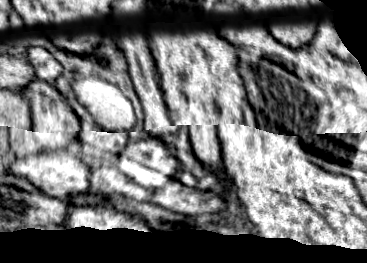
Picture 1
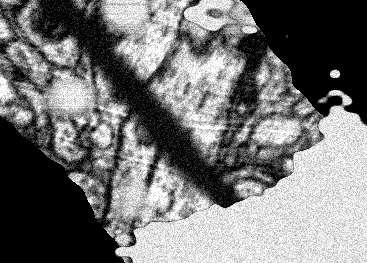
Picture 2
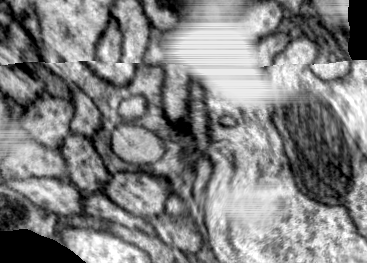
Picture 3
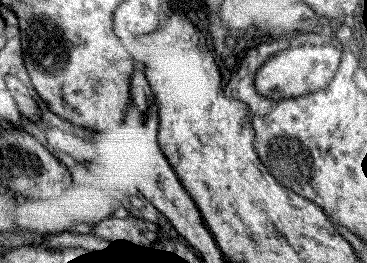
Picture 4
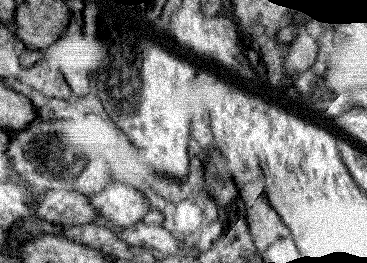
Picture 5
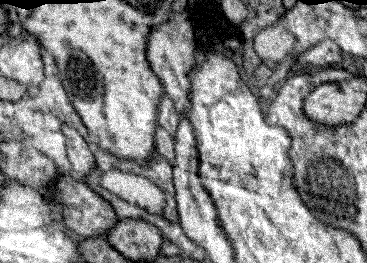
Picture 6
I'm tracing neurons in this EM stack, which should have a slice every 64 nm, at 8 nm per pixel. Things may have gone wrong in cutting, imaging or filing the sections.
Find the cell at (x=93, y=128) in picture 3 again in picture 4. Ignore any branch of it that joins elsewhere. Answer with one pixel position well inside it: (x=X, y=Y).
(x=30, y=110)

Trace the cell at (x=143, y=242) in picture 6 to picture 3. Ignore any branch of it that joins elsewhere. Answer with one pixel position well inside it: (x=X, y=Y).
(x=140, y=194)

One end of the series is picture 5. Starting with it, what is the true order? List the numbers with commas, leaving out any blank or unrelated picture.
5, 2, 4, 6, 1, 3

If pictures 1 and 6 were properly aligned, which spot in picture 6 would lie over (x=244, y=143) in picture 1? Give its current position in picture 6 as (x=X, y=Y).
(x=236, y=209)

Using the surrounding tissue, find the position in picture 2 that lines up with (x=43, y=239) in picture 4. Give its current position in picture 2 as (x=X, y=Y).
(x=27, y=87)

